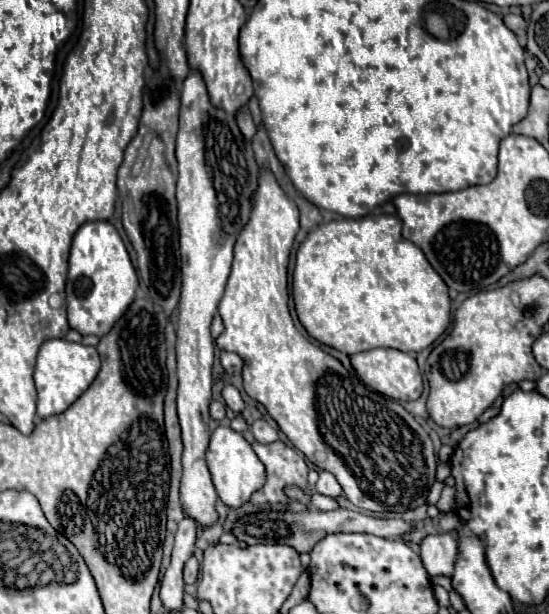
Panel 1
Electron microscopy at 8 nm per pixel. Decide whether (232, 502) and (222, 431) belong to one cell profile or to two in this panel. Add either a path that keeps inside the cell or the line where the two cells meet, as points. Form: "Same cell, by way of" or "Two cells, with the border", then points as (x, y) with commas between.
Same cell, by way of (233, 494), (228, 434)

